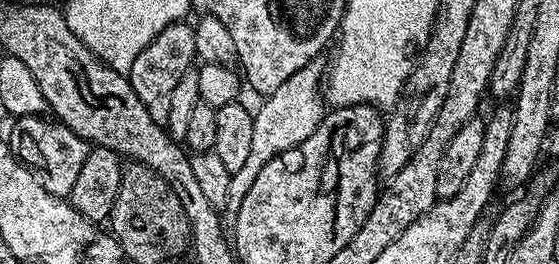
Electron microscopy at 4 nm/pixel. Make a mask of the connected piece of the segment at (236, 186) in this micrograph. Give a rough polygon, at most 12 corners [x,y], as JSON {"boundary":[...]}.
{"boundary":[[322,62],[307,63],[254,112],[231,172],[233,217],[257,173],[311,136],[325,114]]}

